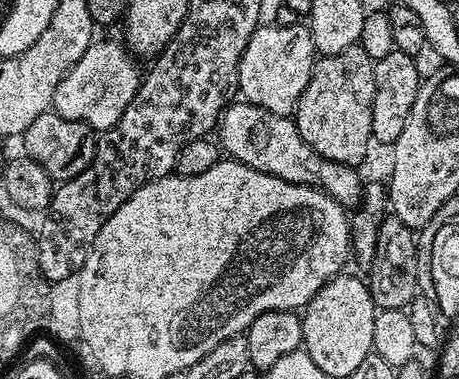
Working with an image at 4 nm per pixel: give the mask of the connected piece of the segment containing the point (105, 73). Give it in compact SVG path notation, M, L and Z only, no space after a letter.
M101 39L84 49L84 57L80 57L64 81L60 81L52 108L60 117L86 123L98 133L116 126L120 117L124 117L124 111L132 105L132 99L136 97L144 78L143 68L138 68L139 60L121 42L118 44L110 39Z

